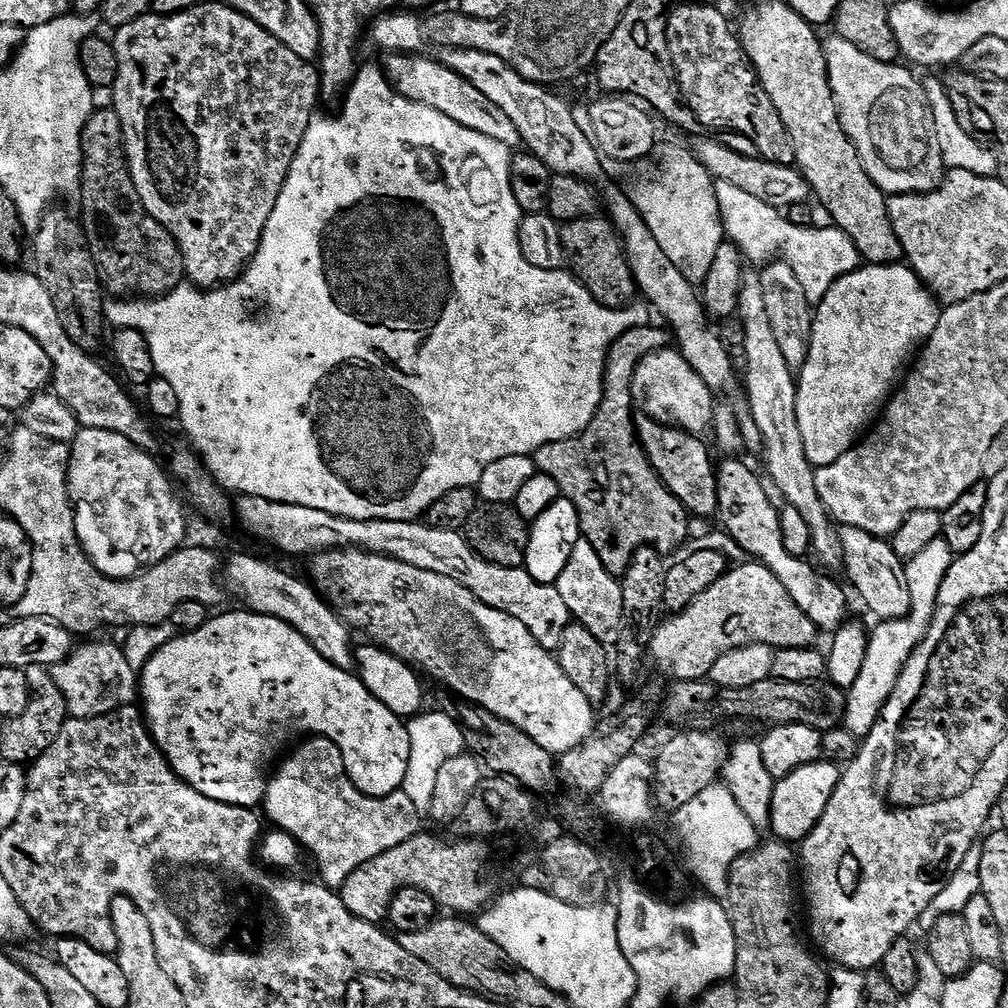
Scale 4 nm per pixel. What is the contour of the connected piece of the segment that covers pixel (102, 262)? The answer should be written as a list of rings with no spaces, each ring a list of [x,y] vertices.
[[[115,107],[93,111],[80,136],[80,145],[84,155],[79,181],[84,187],[80,192],[84,199],[82,223],[105,289],[120,298],[129,293],[155,298],[174,291],[185,279],[184,256],[174,237],[153,216],[138,210],[136,188],[124,155],[122,122]]]

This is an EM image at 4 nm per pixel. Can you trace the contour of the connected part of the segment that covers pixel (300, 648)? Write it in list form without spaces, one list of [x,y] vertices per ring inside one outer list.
[[[247,610],[239,611],[228,612],[225,616],[213,615],[198,630],[177,635],[175,640],[162,646],[162,650],[158,650],[158,654],[154,654],[154,658],[150,658],[150,662],[146,662],[144,667],[142,673],[142,700],[144,696],[142,712],[146,717],[146,723],[152,737],[156,739],[156,745],[164,751],[164,757],[168,760],[168,765],[176,771],[176,775],[185,780],[191,788],[198,790],[198,794],[206,794],[206,798],[214,798],[214,802],[233,804],[239,808],[255,809],[264,803],[264,791],[268,788],[270,769],[277,763],[281,753],[297,738],[326,736],[329,740],[333,740],[338,746],[338,750],[342,750],[342,758],[346,762],[348,776],[354,782],[354,786],[358,786],[358,790],[362,790],[362,794],[389,796],[401,791],[404,786],[406,770],[410,762],[410,748],[412,747],[412,734],[409,725],[401,717],[395,716],[389,708],[382,706],[382,702],[378,702],[378,698],[374,698],[370,694],[370,690],[366,690],[359,675],[343,672],[338,666],[326,662],[326,658],[322,658],[322,654],[318,654],[318,650],[314,650],[310,641],[302,638],[302,634],[298,634],[298,630],[294,630],[278,618],[259,616],[258,613]]]

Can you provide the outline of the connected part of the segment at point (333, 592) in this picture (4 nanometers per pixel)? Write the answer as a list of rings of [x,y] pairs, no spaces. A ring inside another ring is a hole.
[[[329,548],[315,553],[311,560],[311,583],[349,629],[361,628],[372,639],[369,641],[373,645],[391,652],[422,672],[424,668],[425,677],[428,675],[430,679],[445,684],[454,695],[460,696],[456,698],[477,704],[490,710],[490,714],[498,714],[498,718],[518,726],[518,730],[530,734],[542,750],[553,754],[574,750],[574,746],[583,744],[595,728],[598,716],[592,713],[589,693],[578,690],[578,686],[566,678],[555,655],[542,647],[534,634],[518,622],[518,618],[486,606],[486,602],[466,590],[466,586],[454,582],[454,578],[446,578],[430,570],[418,570],[418,566],[410,566],[377,552],[365,552],[362,548]]]

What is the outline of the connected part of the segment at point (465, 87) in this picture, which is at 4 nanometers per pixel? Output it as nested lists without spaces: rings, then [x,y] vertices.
[[[389,52],[384,56],[382,69],[385,76],[391,82],[392,87],[404,96],[416,102],[422,102],[442,114],[446,118],[454,118],[458,126],[466,126],[470,130],[478,130],[478,134],[486,134],[494,138],[494,142],[502,142],[513,150],[521,147],[522,141],[518,134],[518,126],[510,122],[506,110],[494,106],[478,86],[474,86],[466,78],[462,78],[454,70],[440,63],[439,59],[432,60],[425,54],[413,54],[410,52]]]

